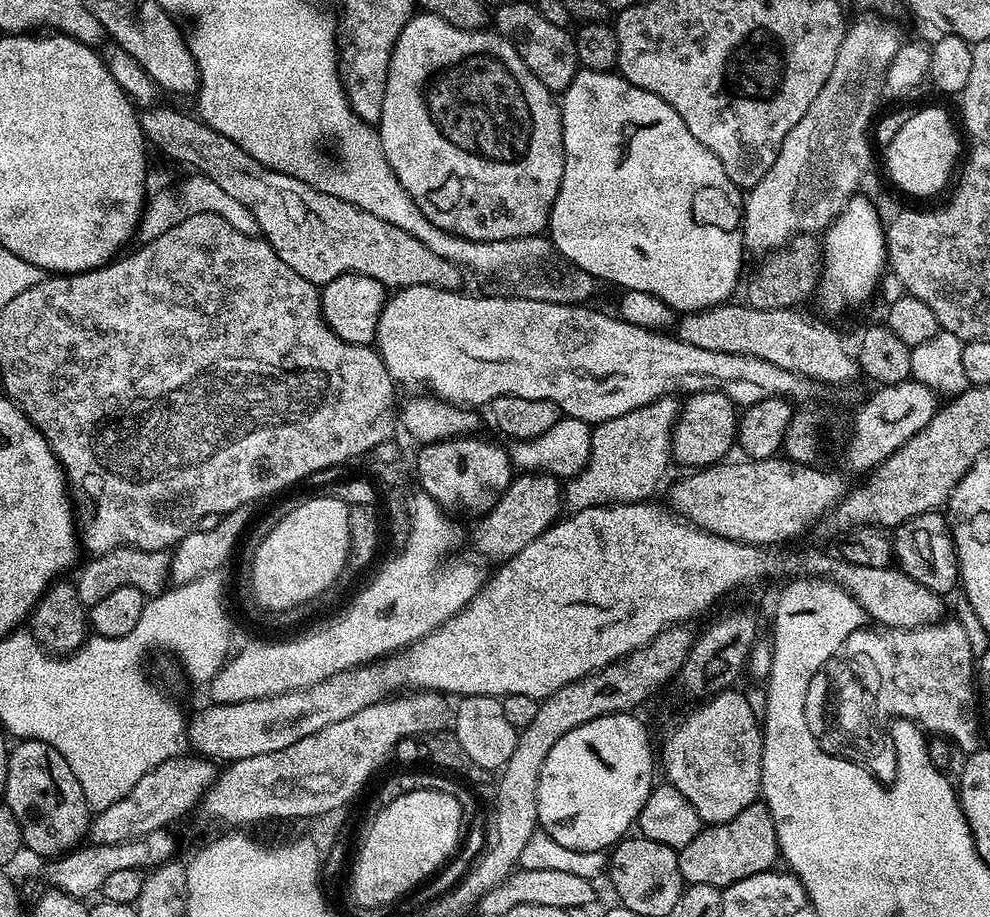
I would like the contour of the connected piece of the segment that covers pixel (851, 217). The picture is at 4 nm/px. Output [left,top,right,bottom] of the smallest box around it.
[818,194,886,317]

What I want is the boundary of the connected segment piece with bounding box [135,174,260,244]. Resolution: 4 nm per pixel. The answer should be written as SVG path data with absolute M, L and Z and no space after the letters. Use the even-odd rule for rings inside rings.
M199 174L189 176L192 177L188 180L188 193L185 194L184 200L172 188L164 188L161 192L154 193L153 196L151 193L150 203L145 207L144 214L140 218L140 226L135 234L135 239L140 244L154 242L154 238L166 234L166 230L178 226L178 222L182 222L185 216L203 212L218 214L218 218L226 218L226 222L230 222L230 226L234 226L234 230L242 230L242 234L260 236L260 227L254 214L246 206L242 206L242 202L237 202L231 194L226 194L226 190L222 190L222 186L218 186L218 182L214 182L209 176Z

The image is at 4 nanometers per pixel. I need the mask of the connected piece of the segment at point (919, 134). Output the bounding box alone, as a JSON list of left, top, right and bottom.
[883,108,960,196]

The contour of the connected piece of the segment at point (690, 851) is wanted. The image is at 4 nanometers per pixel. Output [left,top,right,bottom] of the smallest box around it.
[678,802,780,889]

